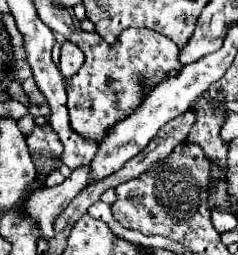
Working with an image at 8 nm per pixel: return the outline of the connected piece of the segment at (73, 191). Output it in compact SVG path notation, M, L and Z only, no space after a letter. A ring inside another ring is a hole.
M81 165L81 169L73 169L71 177L67 177L61 185L57 187L41 187L35 189L27 199L25 199L25 213L39 221L41 227L41 237L51 239L53 237L53 221L55 217L73 201L73 197L89 185L89 173L91 165Z

